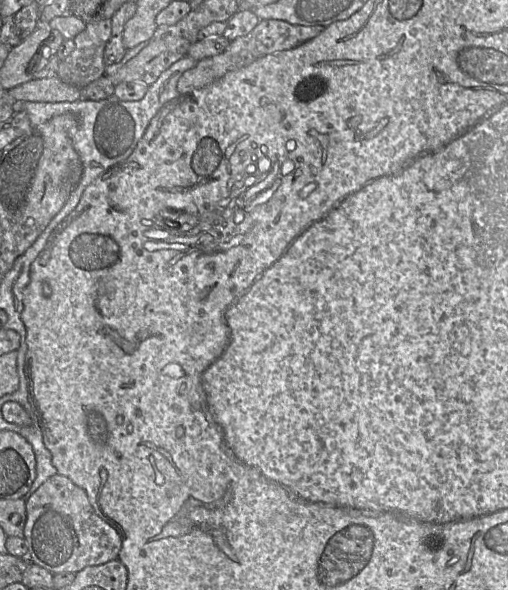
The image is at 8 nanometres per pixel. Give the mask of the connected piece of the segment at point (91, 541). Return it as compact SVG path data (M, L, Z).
M63 475L50 477L31 495L26 501L26 513L23 537L28 547L26 559L52 574L77 573L85 567L101 565L118 557L122 547L119 532L95 512L86 492Z

